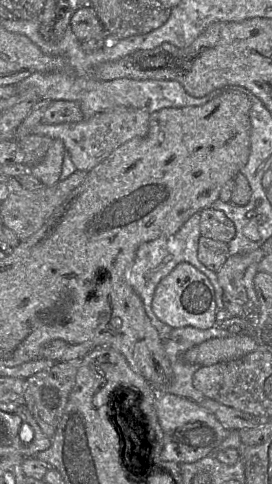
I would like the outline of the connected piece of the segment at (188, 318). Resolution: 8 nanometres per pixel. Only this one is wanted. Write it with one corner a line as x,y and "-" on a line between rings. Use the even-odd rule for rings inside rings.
187,262
177,264
157,285
152,311
155,316
172,329
194,327
209,329
216,323
215,293
209,279

